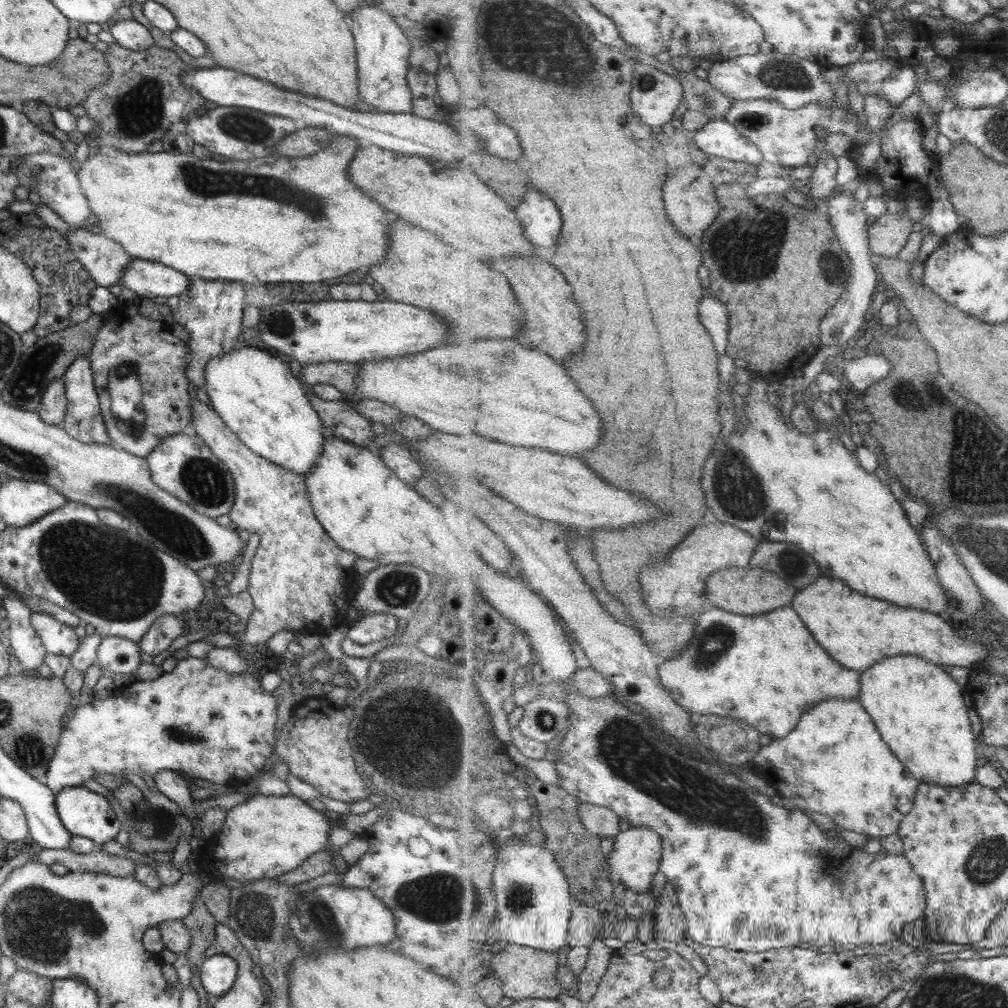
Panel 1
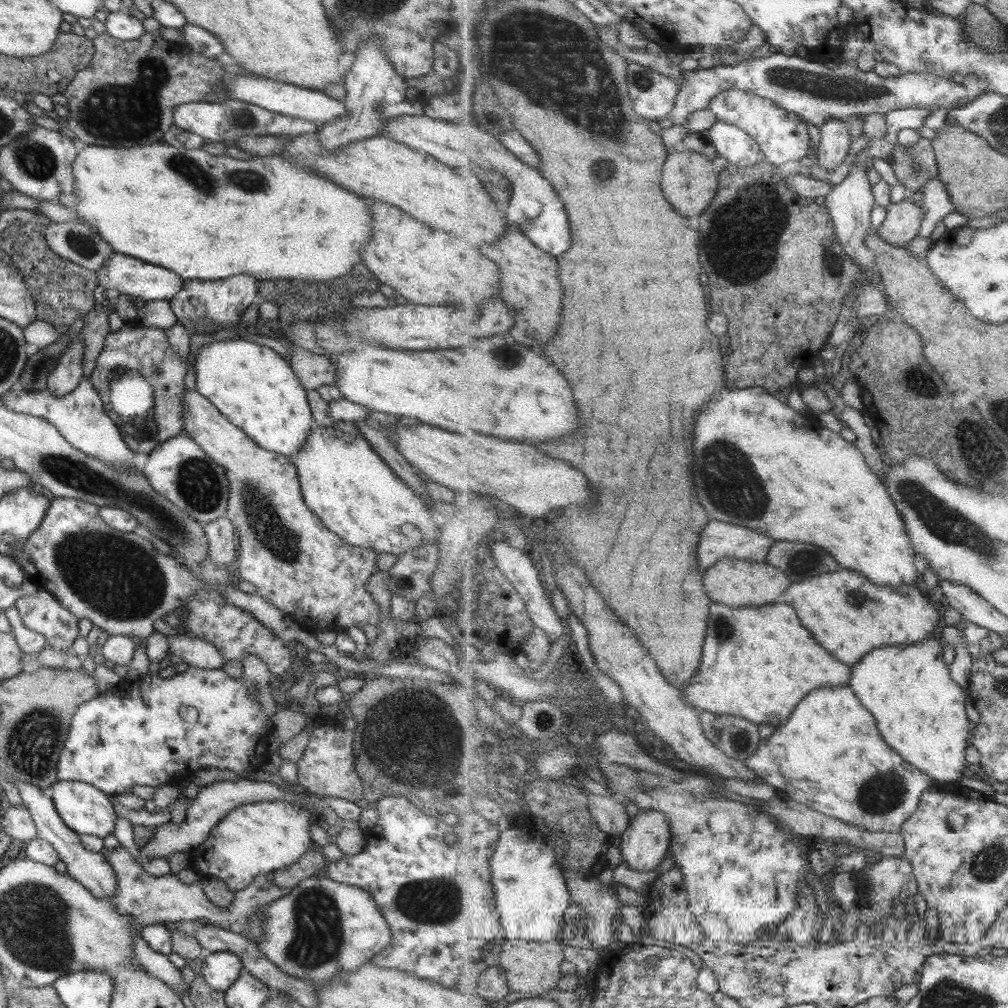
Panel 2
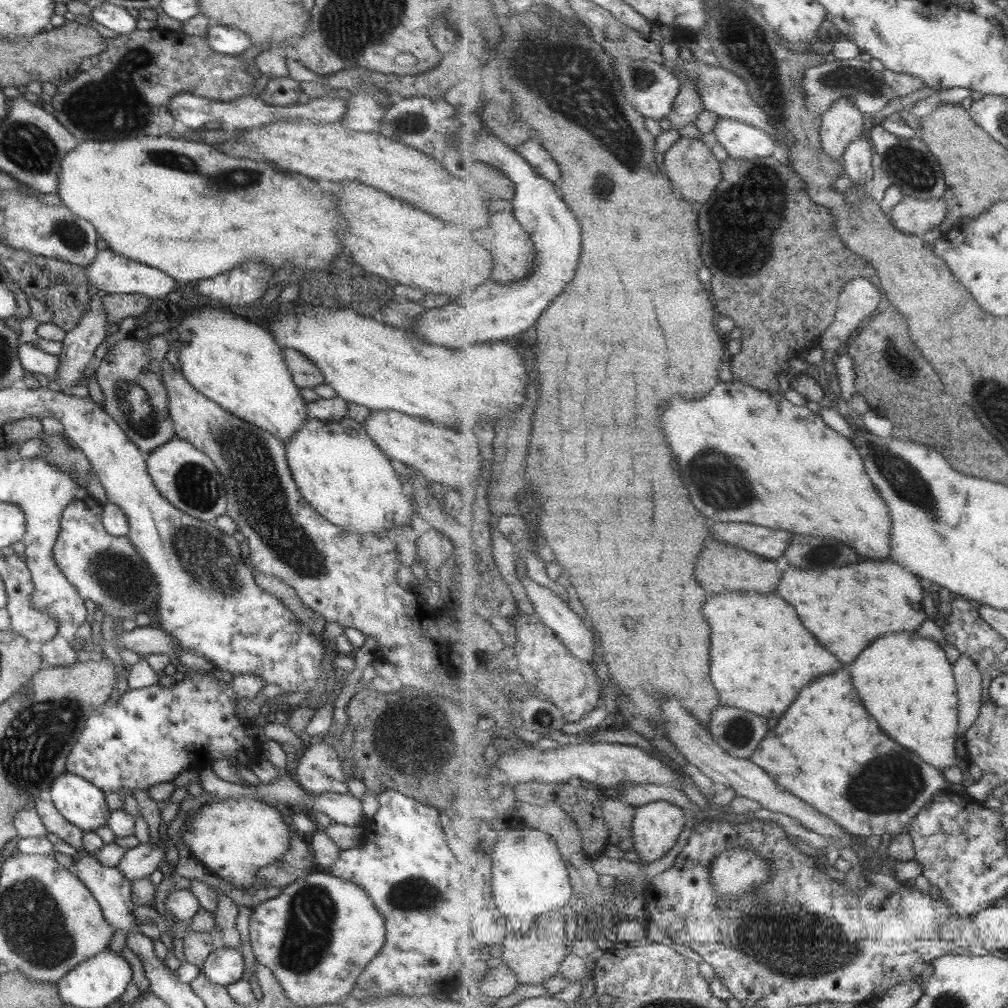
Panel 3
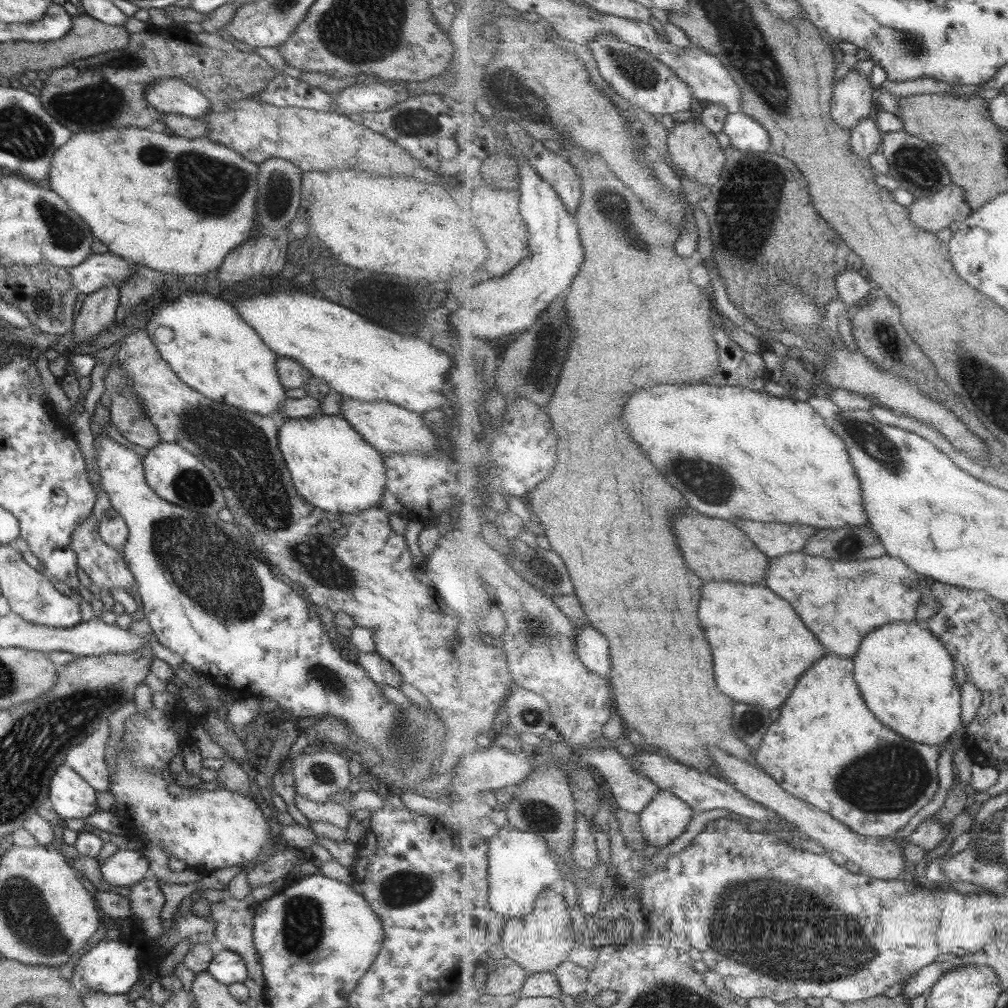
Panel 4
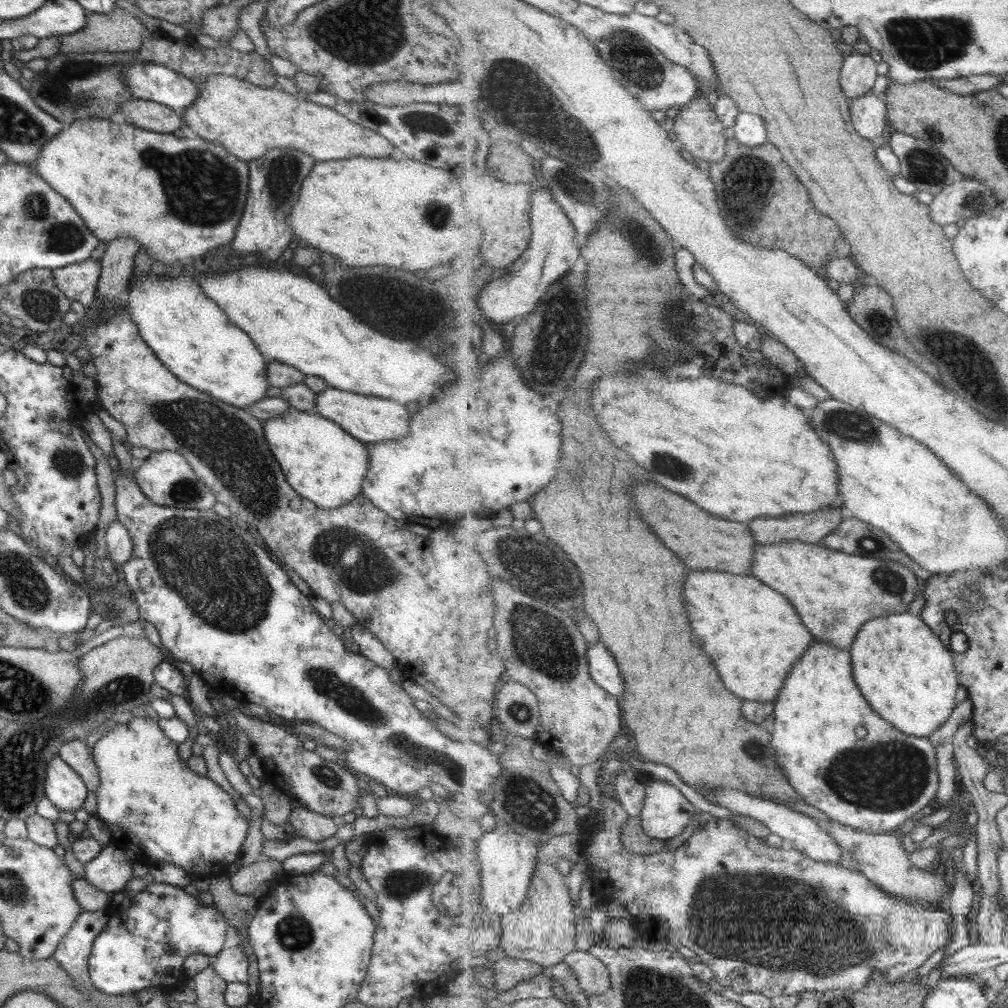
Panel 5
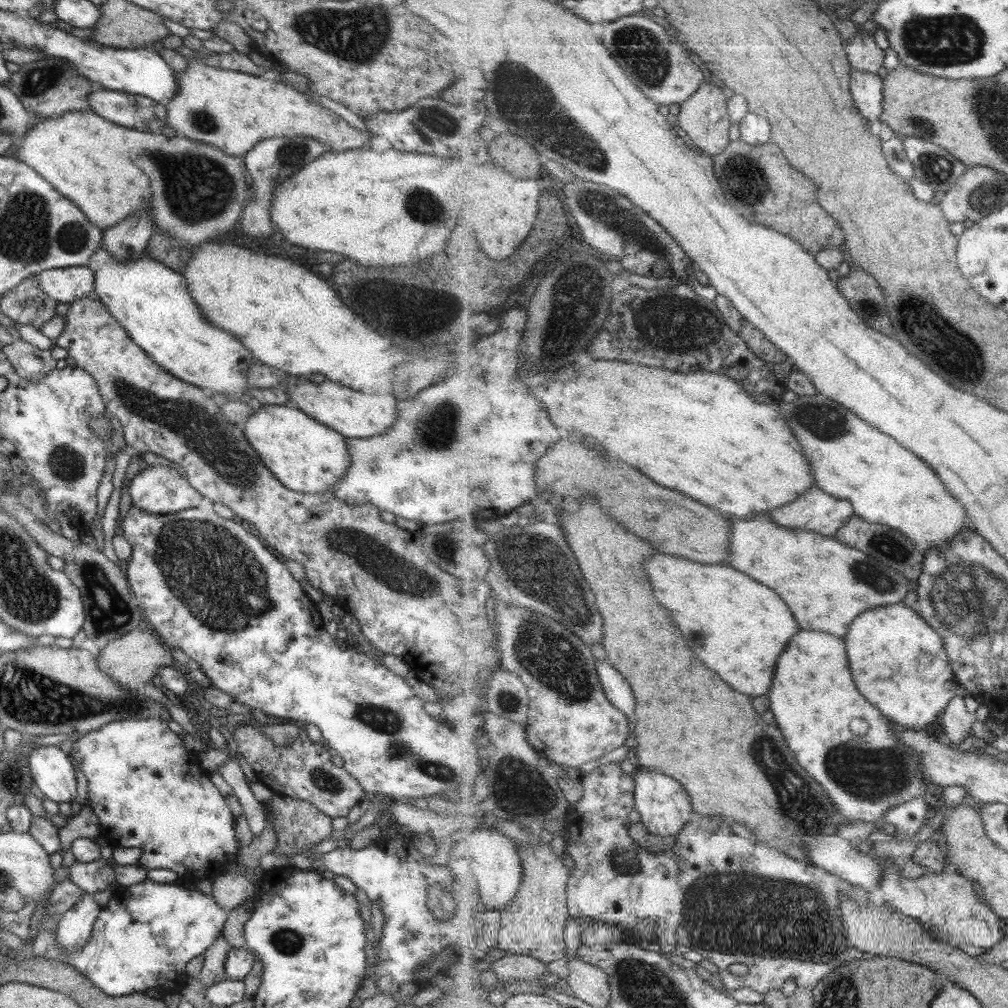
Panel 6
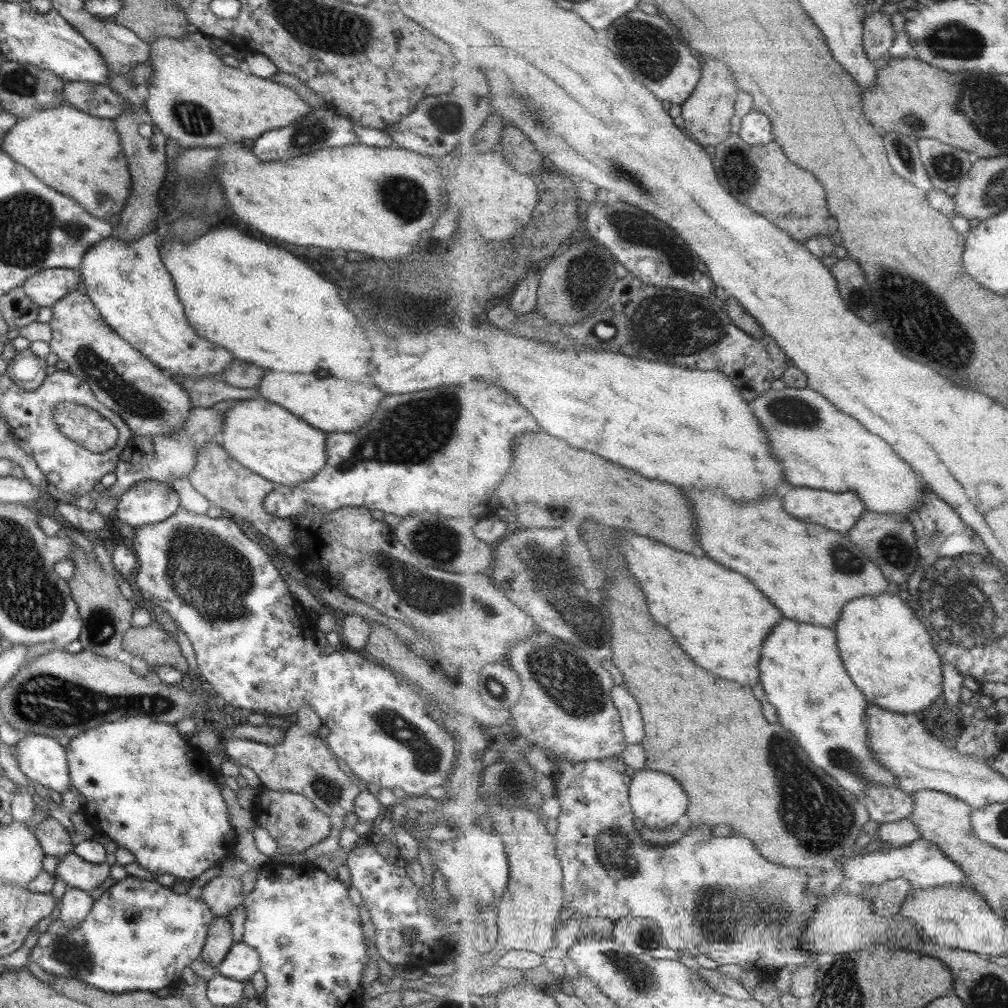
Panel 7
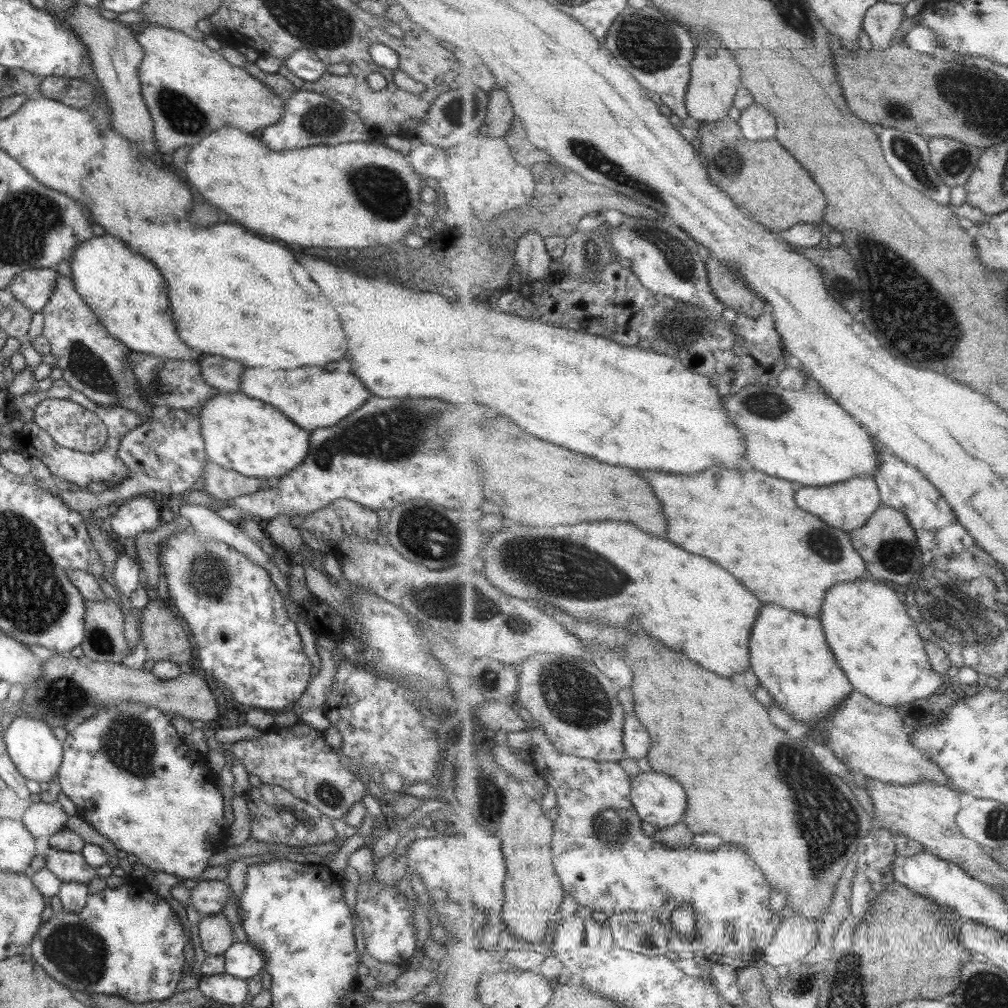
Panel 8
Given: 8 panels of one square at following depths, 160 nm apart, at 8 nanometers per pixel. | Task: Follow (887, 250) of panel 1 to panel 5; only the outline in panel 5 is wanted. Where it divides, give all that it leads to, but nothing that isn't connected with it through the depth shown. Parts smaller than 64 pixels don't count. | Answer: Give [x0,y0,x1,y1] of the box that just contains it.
[930,177,1000,226]

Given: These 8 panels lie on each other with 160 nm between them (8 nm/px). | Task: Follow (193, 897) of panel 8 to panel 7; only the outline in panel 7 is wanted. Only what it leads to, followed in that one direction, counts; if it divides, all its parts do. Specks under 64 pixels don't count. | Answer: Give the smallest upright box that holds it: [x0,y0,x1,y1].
[200,877,244,917]

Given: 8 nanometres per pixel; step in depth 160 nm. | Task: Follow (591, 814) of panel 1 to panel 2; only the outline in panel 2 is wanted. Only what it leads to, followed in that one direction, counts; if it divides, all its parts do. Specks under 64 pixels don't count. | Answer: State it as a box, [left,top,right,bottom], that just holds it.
[589,794,632,836]

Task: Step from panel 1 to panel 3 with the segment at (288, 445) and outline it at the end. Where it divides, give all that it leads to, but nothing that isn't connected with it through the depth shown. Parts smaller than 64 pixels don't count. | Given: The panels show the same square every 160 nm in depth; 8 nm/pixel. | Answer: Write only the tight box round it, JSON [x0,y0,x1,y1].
[162,310,309,445]

